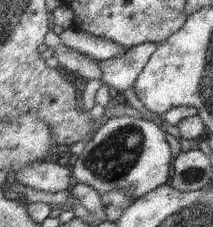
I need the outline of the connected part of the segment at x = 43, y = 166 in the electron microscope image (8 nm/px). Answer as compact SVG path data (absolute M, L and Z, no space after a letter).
M42 160L33 166L23 167L16 177L20 184L48 193L70 190L76 183L73 168L68 169L68 166L65 167L49 160Z

